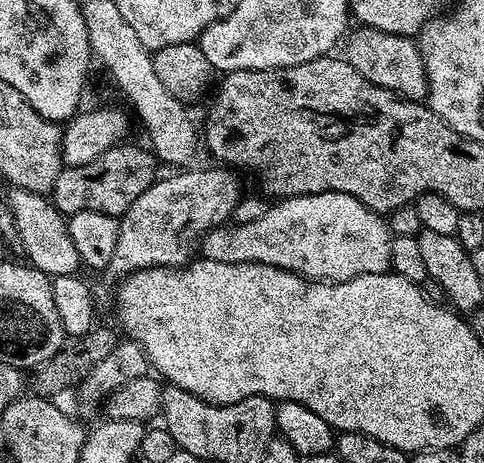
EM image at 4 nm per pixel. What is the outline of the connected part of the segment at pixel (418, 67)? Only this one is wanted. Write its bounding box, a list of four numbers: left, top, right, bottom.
[346,26,428,101]

